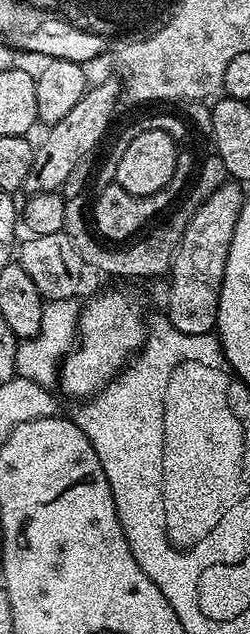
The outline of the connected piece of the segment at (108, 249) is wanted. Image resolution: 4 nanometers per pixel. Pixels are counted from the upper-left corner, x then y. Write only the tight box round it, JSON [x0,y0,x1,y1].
[64,156,228,278]

